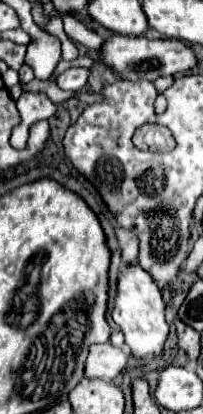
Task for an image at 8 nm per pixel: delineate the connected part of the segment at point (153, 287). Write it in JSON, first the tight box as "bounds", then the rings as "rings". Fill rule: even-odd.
{"bounds":[112,263,168,359],"rings":[[[130,263],[130,265],[120,267],[112,319],[122,329],[126,345],[134,357],[146,359],[146,357],[162,353],[164,341],[168,337],[168,323],[164,319],[164,307],[166,307],[166,303],[162,299],[158,285],[138,263]]]}

